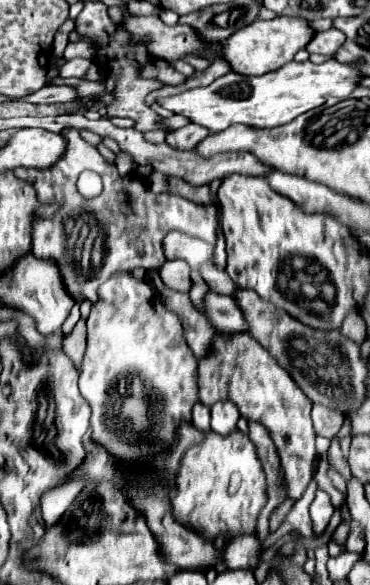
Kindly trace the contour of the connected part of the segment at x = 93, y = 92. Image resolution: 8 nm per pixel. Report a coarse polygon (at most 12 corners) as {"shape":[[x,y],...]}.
{"shape":[[53,78],[51,84],[73,84],[79,96],[97,96],[103,82],[81,78]]}

